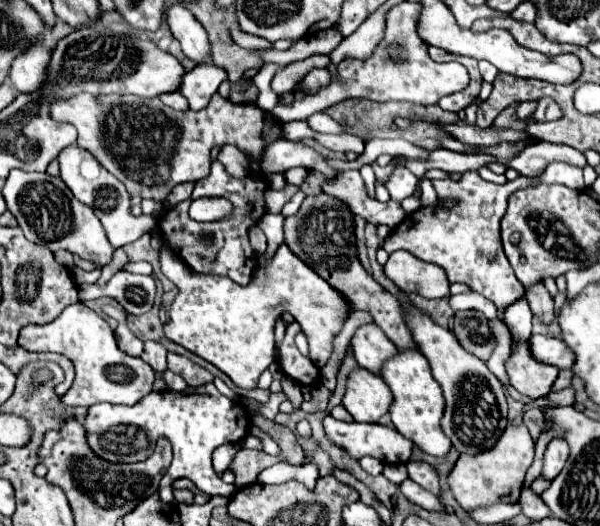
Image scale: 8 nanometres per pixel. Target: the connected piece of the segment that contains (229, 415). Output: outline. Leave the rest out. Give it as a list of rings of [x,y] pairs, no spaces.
[[[214,383],[207,384],[207,393],[147,393],[139,403],[133,407],[127,405],[111,405],[111,403],[97,403],[89,407],[83,427],[87,431],[87,441],[97,457],[109,463],[135,463],[145,461],[153,449],[155,441],[161,435],[173,443],[173,460],[169,469],[159,483],[159,496],[165,503],[176,505],[173,497],[173,482],[178,478],[191,479],[197,489],[205,495],[231,495],[235,485],[225,483],[211,465],[211,453],[225,443],[239,443],[247,429],[249,419],[237,401],[227,399],[217,390]]]

